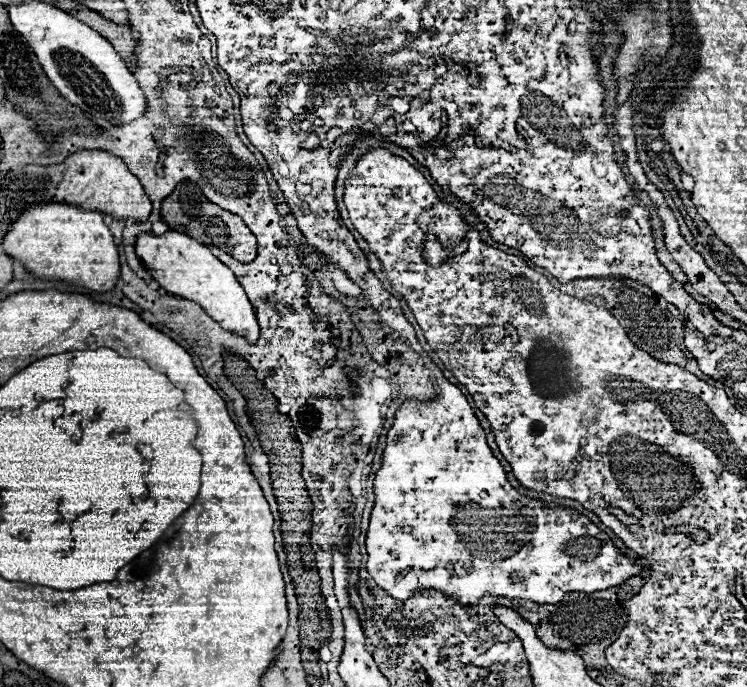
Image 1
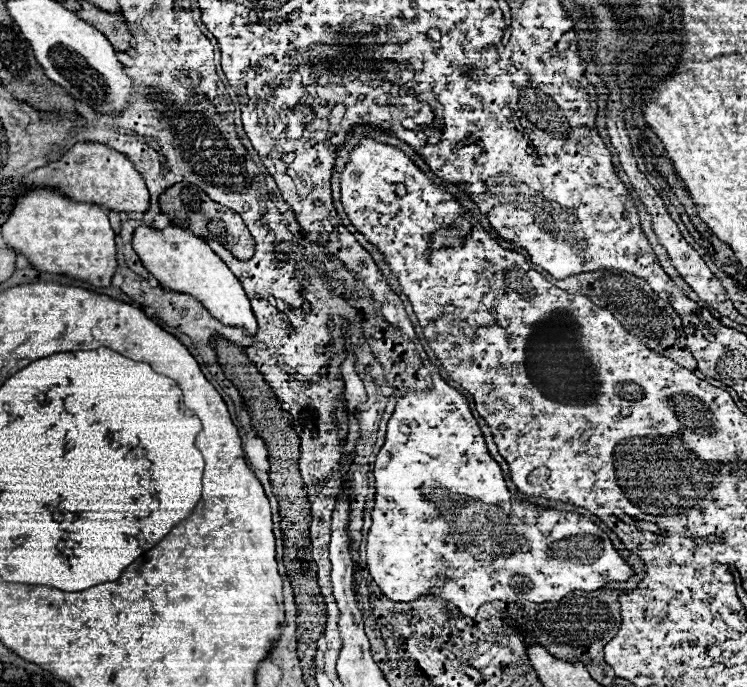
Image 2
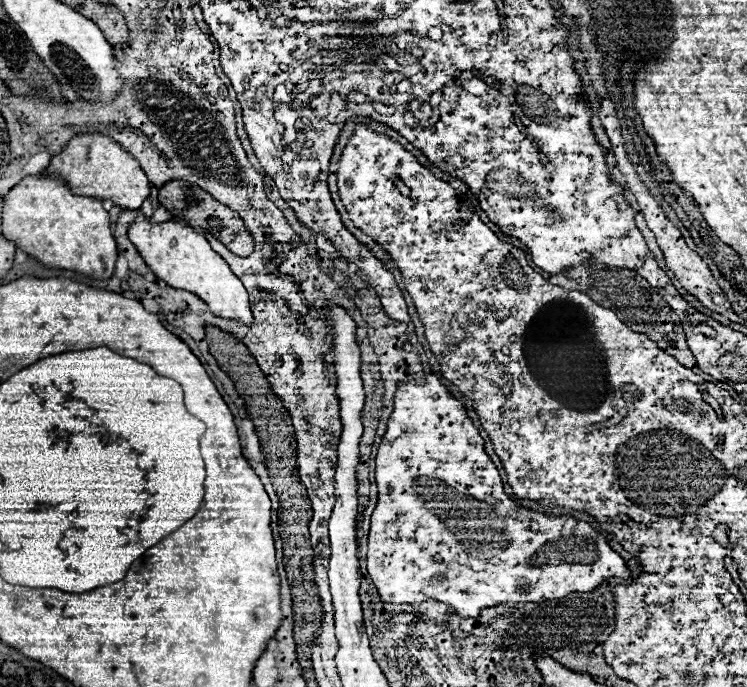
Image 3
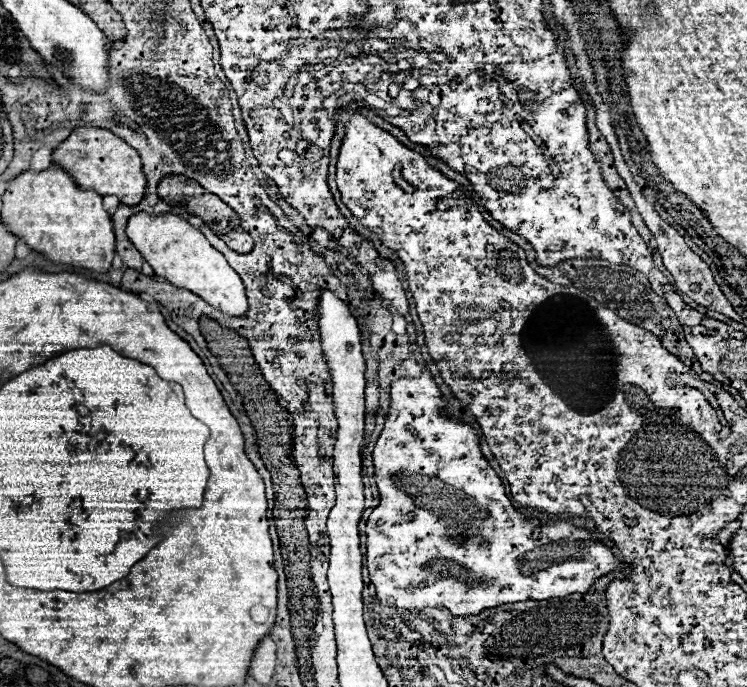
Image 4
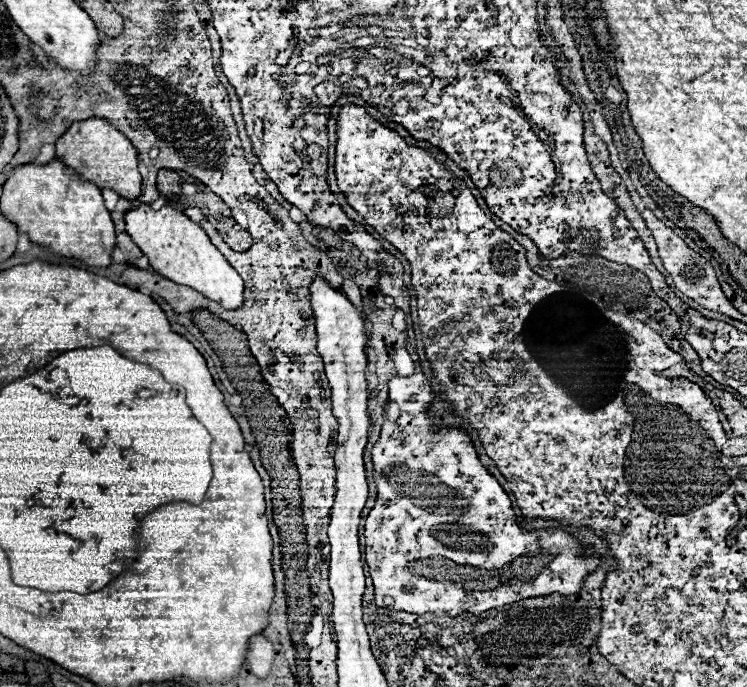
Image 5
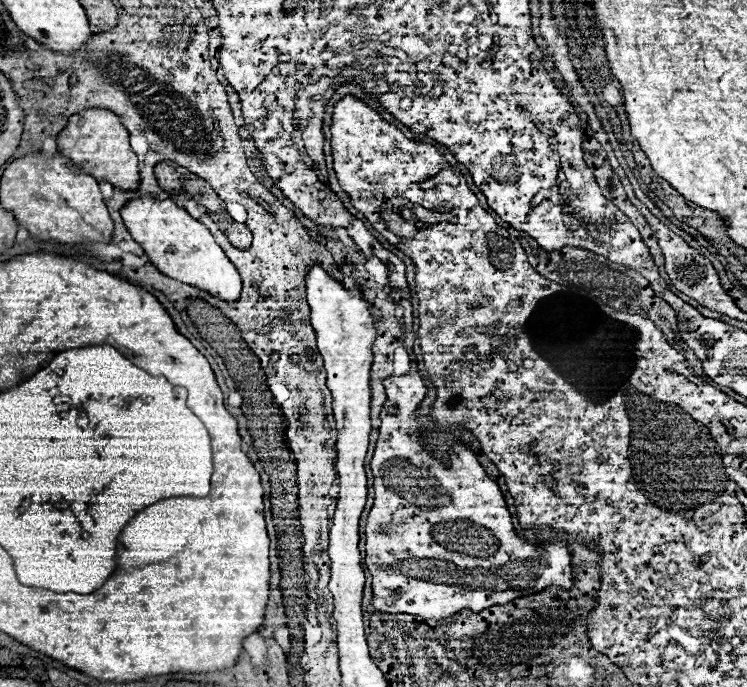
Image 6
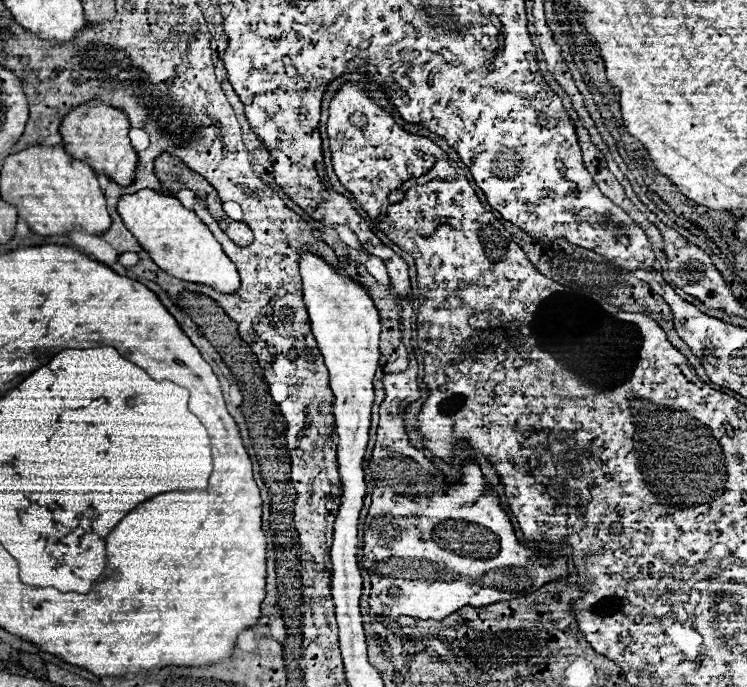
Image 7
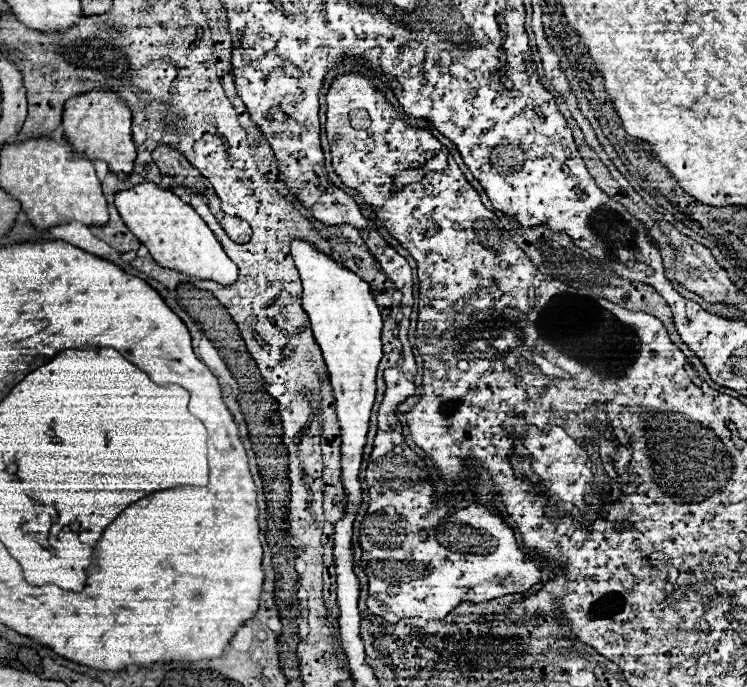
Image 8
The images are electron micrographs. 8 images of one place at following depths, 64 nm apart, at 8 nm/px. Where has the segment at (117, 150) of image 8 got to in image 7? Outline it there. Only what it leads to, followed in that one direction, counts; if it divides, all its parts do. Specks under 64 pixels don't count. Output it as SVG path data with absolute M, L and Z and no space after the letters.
M94 98L84 104L78 104L64 116L60 134L62 134L64 148L72 154L72 158L84 160L96 172L104 170L104 174L108 178L114 178L118 184L128 186L134 180L134 170L136 170L136 162L138 162L138 156L128 138L128 128L130 128L130 124L128 124L126 112L116 110Z

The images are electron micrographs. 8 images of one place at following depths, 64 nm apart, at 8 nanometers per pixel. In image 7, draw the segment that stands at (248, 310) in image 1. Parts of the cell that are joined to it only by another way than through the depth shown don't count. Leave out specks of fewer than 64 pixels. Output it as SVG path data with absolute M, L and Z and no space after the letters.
M142 188L136 194L128 194L118 200L118 214L150 258L174 278L208 284L224 294L232 294L240 286L236 266L224 254L208 226L192 210L184 208L178 198Z

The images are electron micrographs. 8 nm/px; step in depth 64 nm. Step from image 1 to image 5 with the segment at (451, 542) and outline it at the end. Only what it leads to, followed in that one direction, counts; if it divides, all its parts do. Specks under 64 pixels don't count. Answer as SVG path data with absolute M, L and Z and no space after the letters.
M416 372L412 376L394 376L388 382L388 404L386 410L400 410L398 418L390 420L384 418L382 424L382 432L380 438L372 450L372 464L374 464L374 482L378 488L378 496L376 496L376 504L370 510L368 518L366 518L366 564L370 568L370 576L374 580L374 602L380 608L386 610L402 610L402 612L412 612L412 614L442 614L446 612L448 616L458 616L462 612L472 612L472 614L482 614L490 608L500 608L518 600L526 600L526 598L536 598L536 596L548 596L552 592L560 592L560 594L576 594L582 588L582 580L586 574L590 574L592 570L596 570L600 566L598 556L592 552L592 548L586 550L586 558L580 558L580 544L578 540L564 532L564 530L522 530L518 526L516 514L512 510L512 504L506 496L506 492L502 490L502 486L496 482L496 478L484 468L484 464L478 460L478 454L470 442L470 436L458 428L442 428L442 430L434 430L432 420L426 416L428 404L434 400L430 382L426 380L426 376L422 372Z

